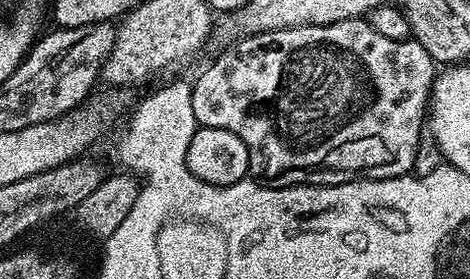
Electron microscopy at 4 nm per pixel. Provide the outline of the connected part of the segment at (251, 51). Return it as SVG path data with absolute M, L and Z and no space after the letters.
M363 18L347 19L331 23L328 27L283 27L277 31L263 31L257 35L246 35L235 40L229 51L224 51L192 83L192 104L194 117L201 127L230 129L234 137L242 137L248 154L248 175L257 181L267 181L273 187L329 187L348 183L369 173L373 179L393 179L407 175L415 165L415 154L422 144L420 134L426 131L426 116L430 111L432 82L438 74L437 64L433 63L430 53L422 49L416 40L409 37L402 41L390 41L374 29Z

